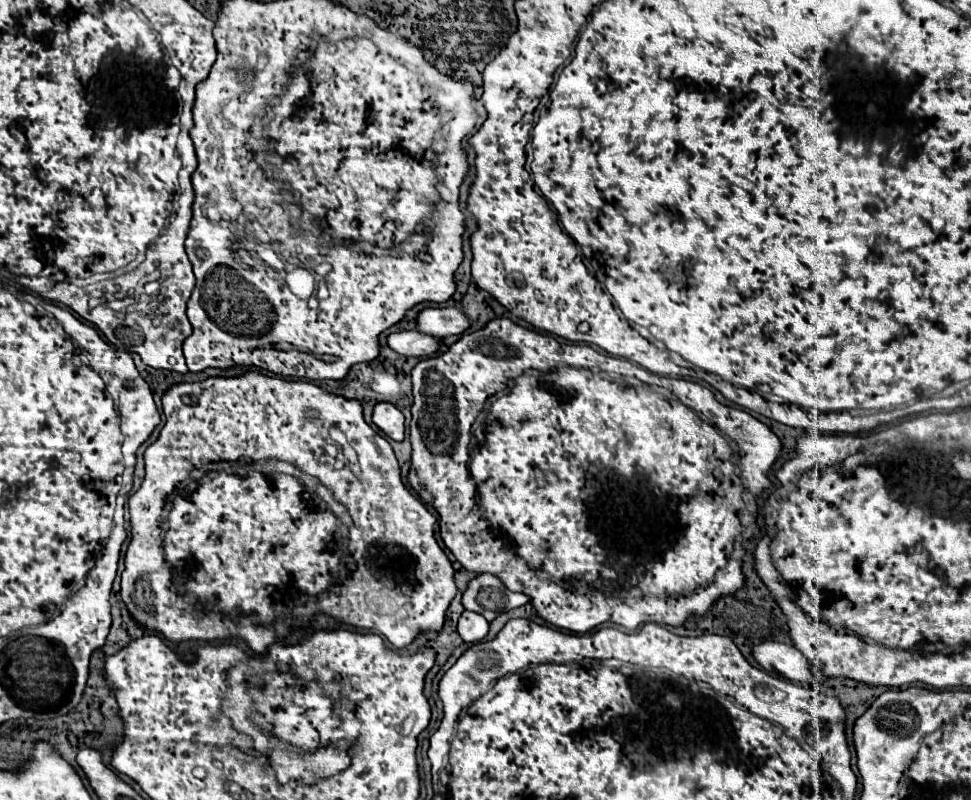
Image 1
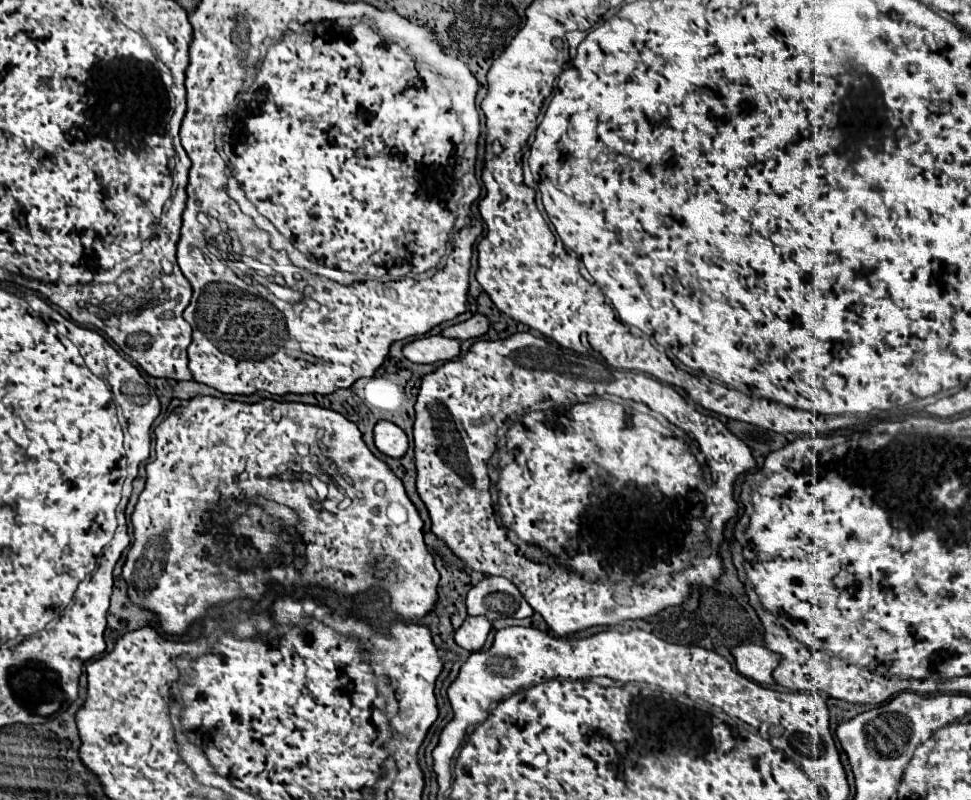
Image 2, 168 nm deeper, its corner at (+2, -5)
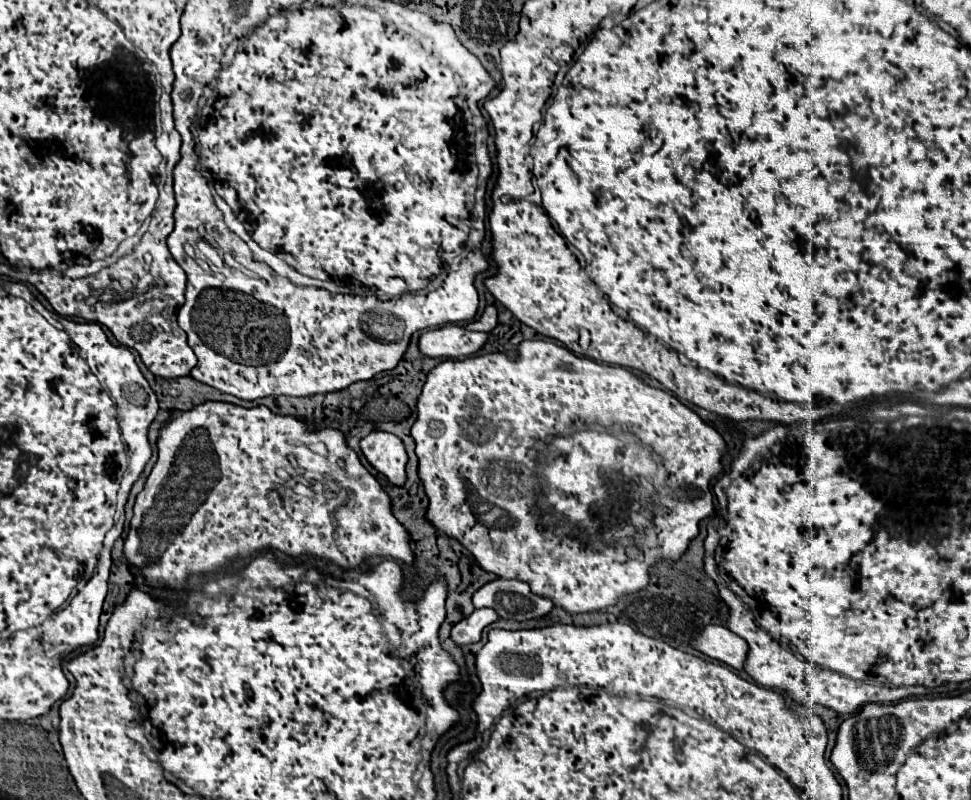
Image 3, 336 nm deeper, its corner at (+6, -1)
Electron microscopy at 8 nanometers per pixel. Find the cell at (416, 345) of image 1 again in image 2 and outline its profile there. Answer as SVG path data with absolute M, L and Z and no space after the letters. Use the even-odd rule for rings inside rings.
M437 336L415 338L413 342L403 346L403 356L417 364L435 364L453 360L459 354L459 340Z

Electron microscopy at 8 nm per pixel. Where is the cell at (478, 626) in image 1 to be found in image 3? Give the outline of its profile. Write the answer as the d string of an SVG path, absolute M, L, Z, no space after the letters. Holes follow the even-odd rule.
M479 608L475 610L469 618L461 620L459 624L453 626L451 630L451 640L459 646L467 646L467 644L475 644L481 640L483 628L493 624L495 620L499 620L499 614L493 608Z

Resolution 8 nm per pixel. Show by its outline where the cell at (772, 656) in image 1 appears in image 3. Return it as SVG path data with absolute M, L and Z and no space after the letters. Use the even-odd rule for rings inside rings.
M707 624L701 628L699 634L695 634L689 640L689 646L703 652L705 656L719 660L721 664L743 670L743 660L747 656L747 644L733 632L729 632L725 626L713 626Z

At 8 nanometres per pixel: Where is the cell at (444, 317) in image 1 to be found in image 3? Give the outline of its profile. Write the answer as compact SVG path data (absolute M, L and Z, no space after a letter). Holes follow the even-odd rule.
M487 306L481 320L473 320L467 324L469 330L477 330L477 332L491 332L495 326L497 326L497 308L495 306Z

